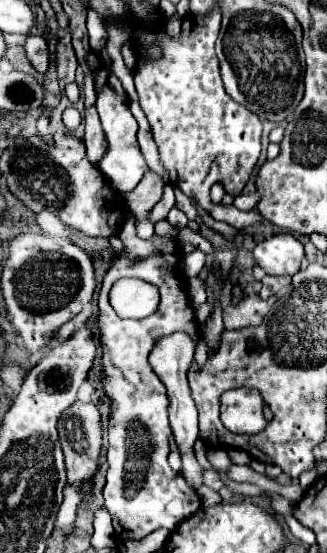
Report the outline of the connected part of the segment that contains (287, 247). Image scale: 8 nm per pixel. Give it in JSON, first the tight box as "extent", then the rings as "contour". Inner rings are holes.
{"extent":[254,234,304,276],"contour":[[[274,234],[254,248],[254,260],[270,276],[294,276],[300,270],[304,246],[292,234]]]}

